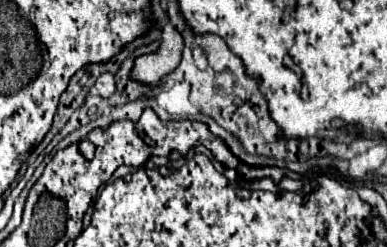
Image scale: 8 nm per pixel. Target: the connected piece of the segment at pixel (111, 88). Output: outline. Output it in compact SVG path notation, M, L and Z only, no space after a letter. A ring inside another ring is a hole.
M105 72L94 83L100 97L110 97L116 91L116 79L112 73Z

